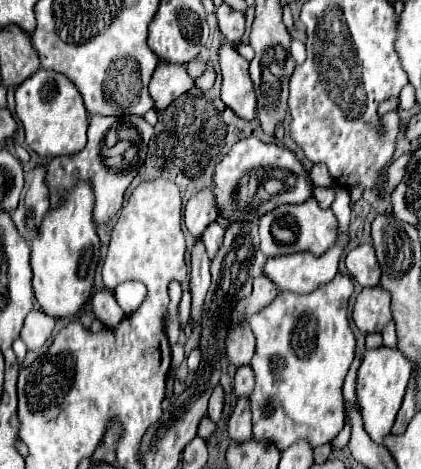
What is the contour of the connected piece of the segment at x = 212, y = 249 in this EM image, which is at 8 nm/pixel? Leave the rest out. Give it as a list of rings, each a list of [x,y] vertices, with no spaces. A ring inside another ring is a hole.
[[[211,223],[211,225],[205,229],[201,241],[203,241],[205,249],[207,249],[209,259],[215,259],[219,247],[221,247],[221,243],[223,243],[223,235],[225,235],[225,229],[223,229],[219,223]]]

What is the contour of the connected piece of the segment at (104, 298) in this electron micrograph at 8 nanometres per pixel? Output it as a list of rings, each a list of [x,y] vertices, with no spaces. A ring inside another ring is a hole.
[[[101,289],[101,291],[95,291],[93,297],[91,297],[91,309],[95,313],[95,317],[99,321],[103,321],[107,327],[117,327],[117,323],[121,323],[121,319],[127,315],[111,289]]]

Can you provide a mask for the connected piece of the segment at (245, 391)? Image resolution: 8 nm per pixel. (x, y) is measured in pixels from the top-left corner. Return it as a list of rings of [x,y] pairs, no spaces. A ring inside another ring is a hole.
[[[243,365],[237,369],[235,379],[233,379],[233,387],[235,387],[235,395],[237,397],[249,397],[253,387],[255,387],[255,377],[253,377],[253,369],[249,365]]]

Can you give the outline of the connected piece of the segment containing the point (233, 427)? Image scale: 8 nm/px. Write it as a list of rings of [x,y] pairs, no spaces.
[[[237,399],[229,423],[227,423],[227,431],[231,441],[235,443],[243,443],[251,439],[251,407],[249,407],[249,399]]]

